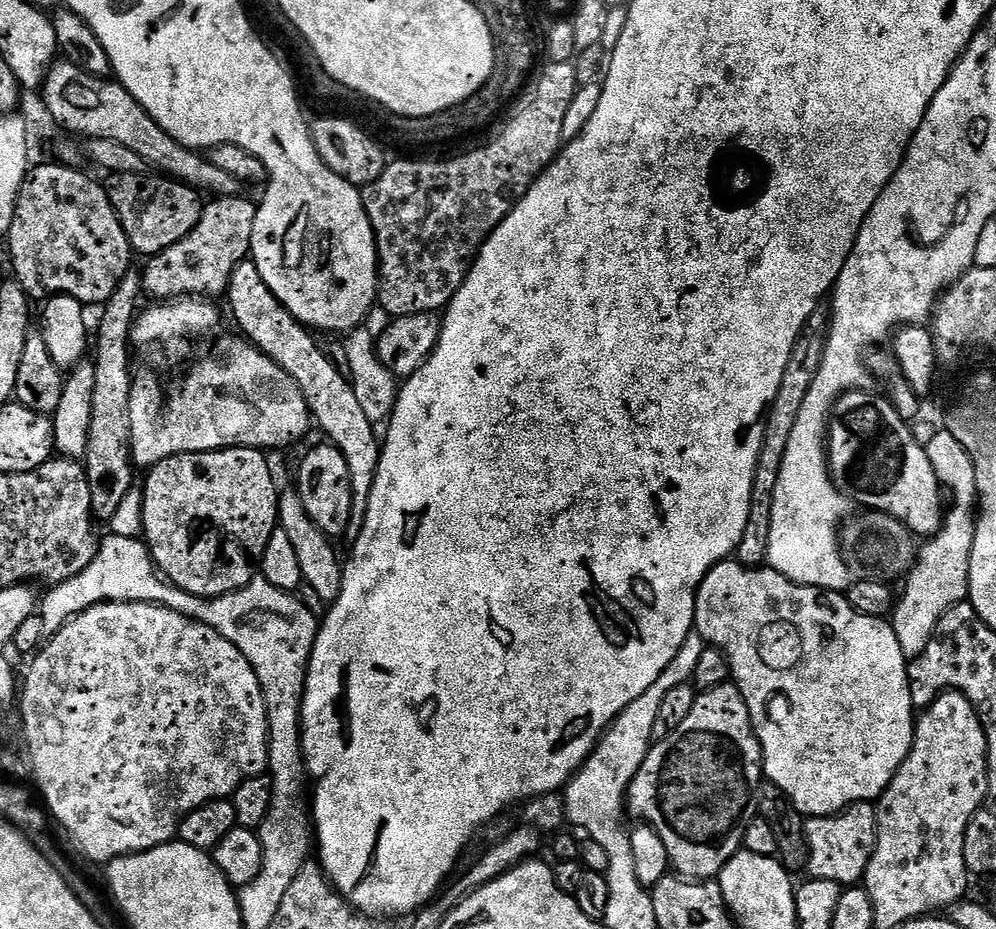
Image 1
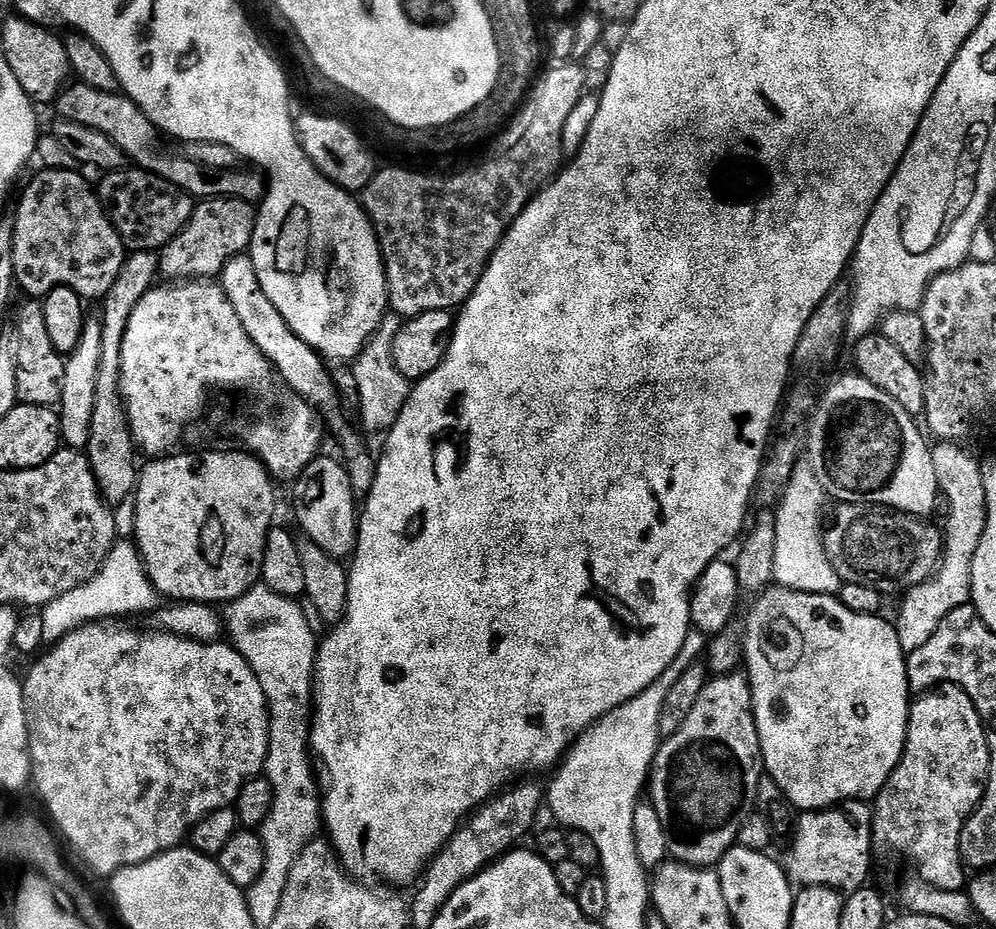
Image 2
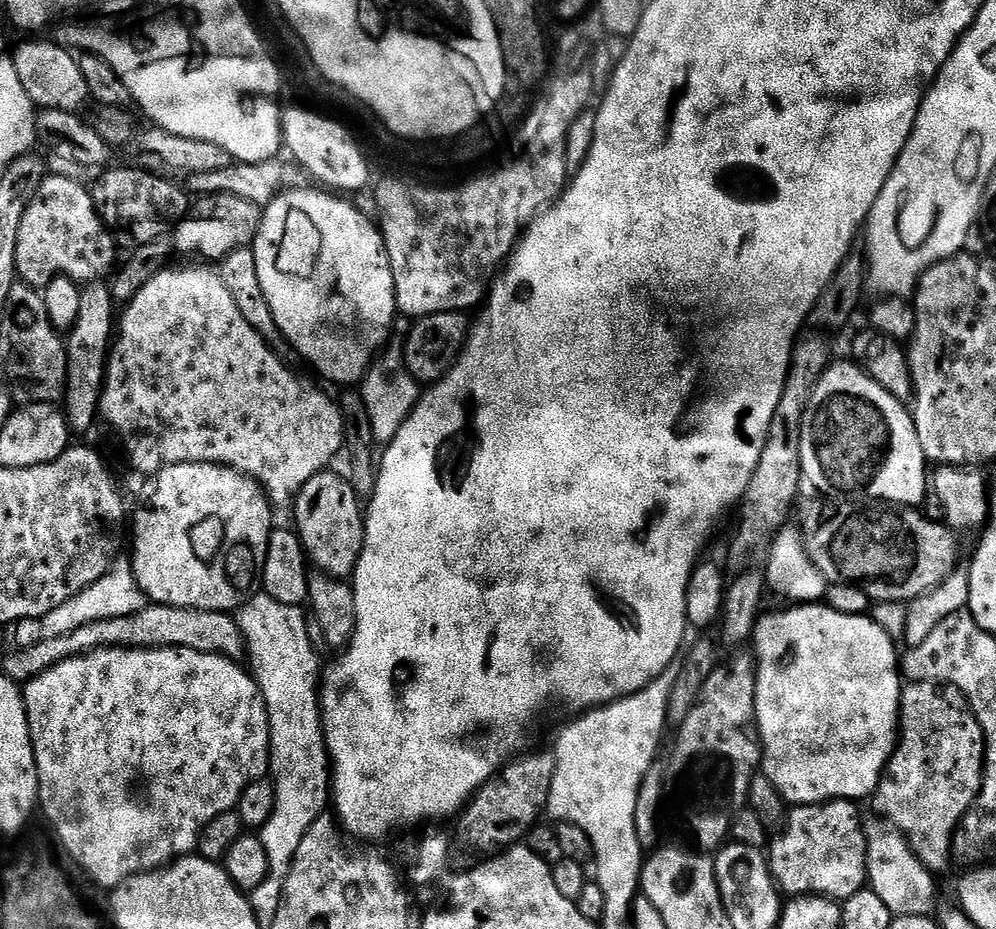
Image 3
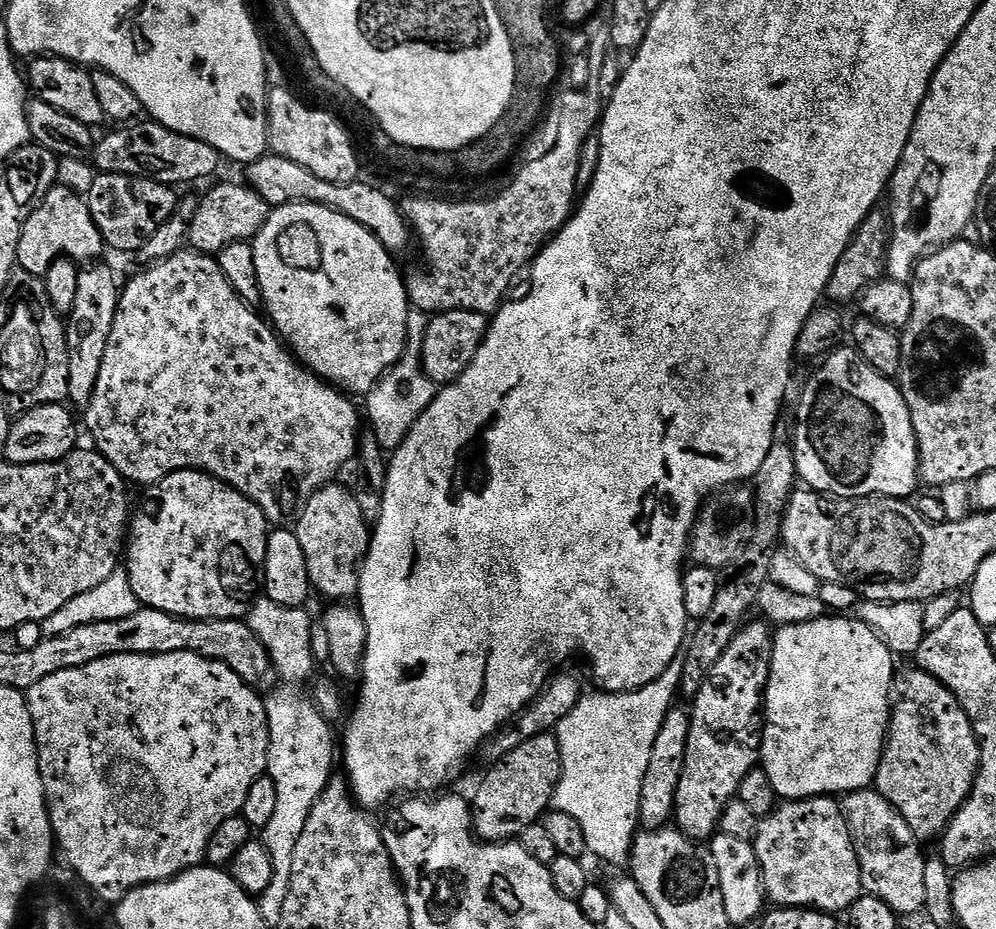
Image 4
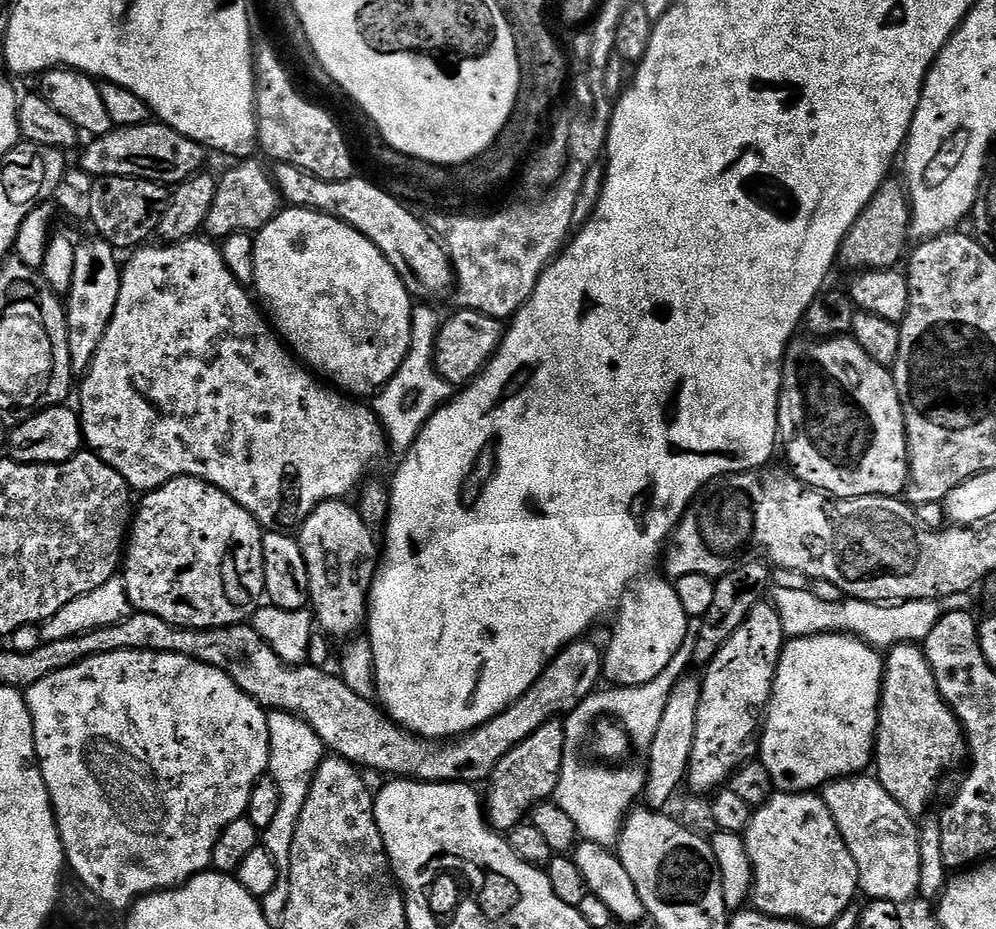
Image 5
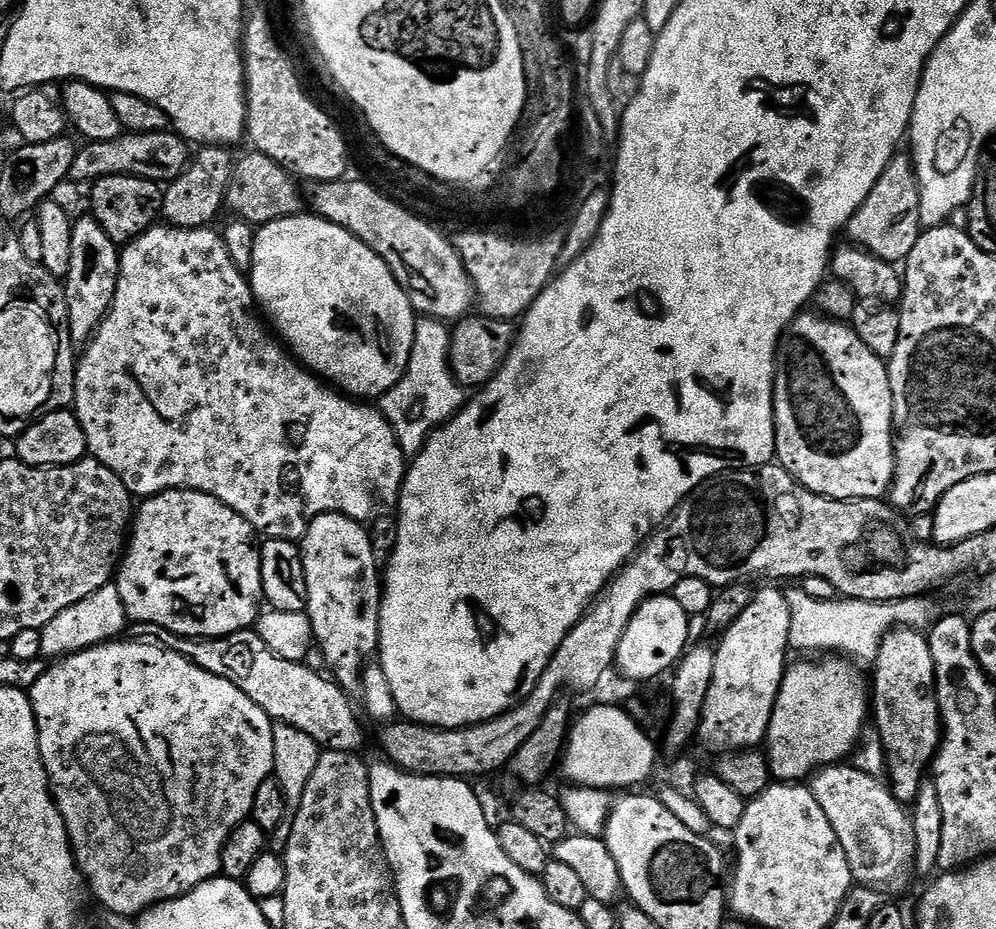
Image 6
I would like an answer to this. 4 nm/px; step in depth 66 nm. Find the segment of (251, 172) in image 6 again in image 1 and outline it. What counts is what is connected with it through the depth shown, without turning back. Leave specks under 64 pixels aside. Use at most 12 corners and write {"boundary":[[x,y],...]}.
{"boundary":[[209,199],[198,226],[142,268],[160,302],[223,297],[258,208]]}

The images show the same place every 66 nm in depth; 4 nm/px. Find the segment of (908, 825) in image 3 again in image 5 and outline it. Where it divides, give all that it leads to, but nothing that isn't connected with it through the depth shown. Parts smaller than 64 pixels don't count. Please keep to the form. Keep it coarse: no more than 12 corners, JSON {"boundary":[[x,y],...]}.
{"boundary":[[916,642],[884,656],[874,775],[913,818],[963,756]]}

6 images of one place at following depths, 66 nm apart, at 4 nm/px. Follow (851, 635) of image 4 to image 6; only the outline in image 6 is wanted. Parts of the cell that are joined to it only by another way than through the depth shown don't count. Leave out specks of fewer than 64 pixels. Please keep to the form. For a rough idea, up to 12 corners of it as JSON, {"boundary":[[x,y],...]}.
{"boundary":[[851,659],[787,665],[766,737],[780,782],[847,761],[870,716]]}

